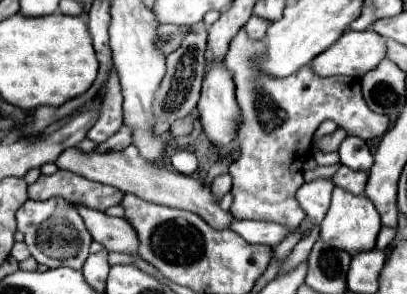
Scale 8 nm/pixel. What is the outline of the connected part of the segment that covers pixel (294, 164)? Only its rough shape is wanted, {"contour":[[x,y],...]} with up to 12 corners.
{"contour":[[245,29],[223,65],[243,111],[231,163],[241,219],[297,227],[317,127],[389,129],[361,83],[263,73]]}

